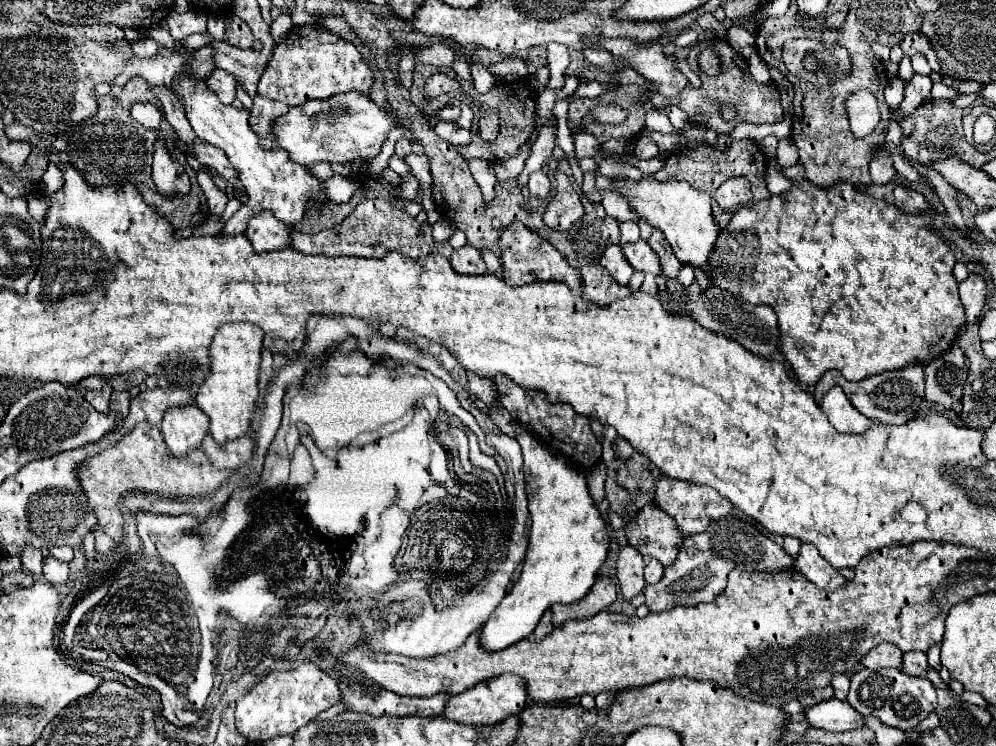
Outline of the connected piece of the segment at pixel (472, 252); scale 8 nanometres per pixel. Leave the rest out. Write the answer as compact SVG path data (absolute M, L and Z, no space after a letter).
M463 246L459 250L455 250L449 258L451 266L459 272L459 274L485 274L487 266L483 262L483 256L477 248L473 246Z

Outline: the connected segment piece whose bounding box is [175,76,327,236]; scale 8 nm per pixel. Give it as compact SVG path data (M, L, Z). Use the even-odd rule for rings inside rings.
M175 76L175 80L177 80L175 92L181 96L181 104L187 112L187 118L197 138L213 144L215 148L221 148L229 156L231 164L239 172L239 180L247 188L247 196L249 196L247 204L241 210L237 210L231 216L231 220L227 220L219 236L243 234L247 228L247 220L261 210L273 210L273 214L281 222L285 222L287 226L295 226L295 224L301 224L309 214L309 204L319 204L321 208L327 204L327 196L321 188L321 180L309 168L289 160L283 148L263 150L259 146L257 134L247 124L247 118L249 118L247 110L221 104L217 94L207 90L205 80L197 82L189 76Z

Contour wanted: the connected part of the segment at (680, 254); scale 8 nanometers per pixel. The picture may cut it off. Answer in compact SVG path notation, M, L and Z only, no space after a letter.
M643 178L639 182L635 180L619 180L619 182L621 182L621 188L617 192L629 200L629 206L639 216L643 216L651 226L659 228L665 234L679 262L701 264L709 260L709 256L713 254L713 244L721 234L721 226L715 222L715 216L713 216L709 194L699 192L679 180L657 182L655 178Z

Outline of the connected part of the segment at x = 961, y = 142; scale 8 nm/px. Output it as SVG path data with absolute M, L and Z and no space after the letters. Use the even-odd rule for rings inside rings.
M927 100L925 104L921 104L919 108L915 108L913 114L909 114L903 122L901 122L901 130L903 130L903 150L905 154L921 164L931 164L937 160L947 160L949 156L957 156L959 160L965 160L971 166L977 166L977 148L973 148L963 134L963 124L961 118L967 114L969 110L957 110L951 106L949 100Z

